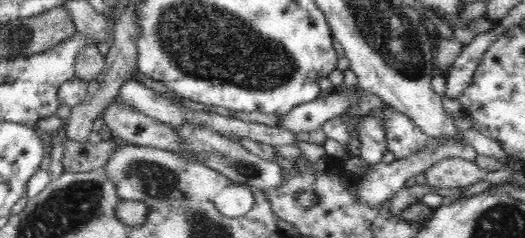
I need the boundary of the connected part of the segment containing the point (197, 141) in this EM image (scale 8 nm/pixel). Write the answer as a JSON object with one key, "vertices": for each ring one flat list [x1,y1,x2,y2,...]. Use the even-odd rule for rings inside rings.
{"vertices":[[183,124,173,127,173,132,181,137,181,145,173,152,181,157,181,160,190,163,201,163,213,172,225,176,235,185,248,185,260,190,278,188,285,178,281,176,281,170,277,168,277,162,267,161,255,155,243,147,243,144,232,141,229,135,215,132,213,128,207,128,201,124]]}

